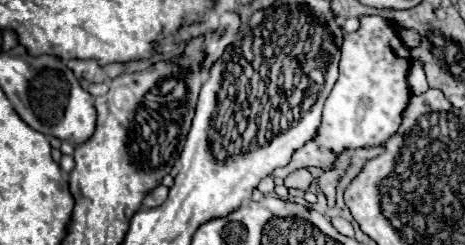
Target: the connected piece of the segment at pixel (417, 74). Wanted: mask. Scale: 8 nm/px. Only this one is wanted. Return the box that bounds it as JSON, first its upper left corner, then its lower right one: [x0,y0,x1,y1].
[406,60,428,94]

